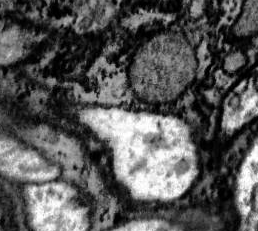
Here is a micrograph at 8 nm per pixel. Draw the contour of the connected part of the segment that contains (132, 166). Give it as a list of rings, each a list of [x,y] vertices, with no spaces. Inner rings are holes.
[[[68,107],[64,109],[72,115],[72,119],[80,125],[84,125],[86,131],[90,131],[96,139],[100,139],[108,151],[110,151],[110,167],[112,177],[118,187],[122,187],[128,195],[128,199],[136,205],[170,205],[178,199],[182,199],[194,183],[202,175],[202,163],[200,163],[200,143],[196,139],[198,129],[186,121],[180,115],[174,113],[162,113],[162,111],[150,111],[150,109],[126,109],[126,107]]]

